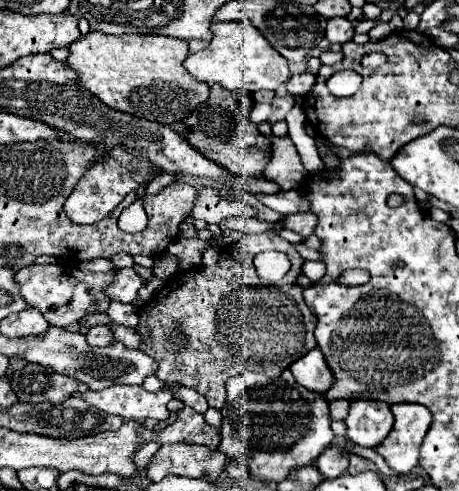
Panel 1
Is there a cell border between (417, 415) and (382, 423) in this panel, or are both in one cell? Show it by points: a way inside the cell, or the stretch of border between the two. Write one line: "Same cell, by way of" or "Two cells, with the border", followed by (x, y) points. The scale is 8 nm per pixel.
Two cells, with the border (375, 450), (388, 437), (394, 426), (395, 419), (390, 404)

